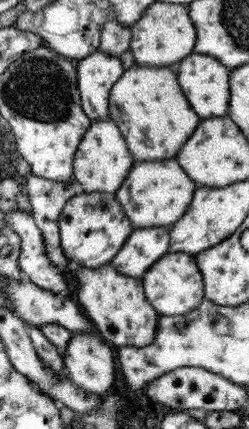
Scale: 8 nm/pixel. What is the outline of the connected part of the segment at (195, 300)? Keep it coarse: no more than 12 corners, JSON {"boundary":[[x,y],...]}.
{"boundary":[[167,252],[142,277],[164,316],[203,303],[196,257]]}

